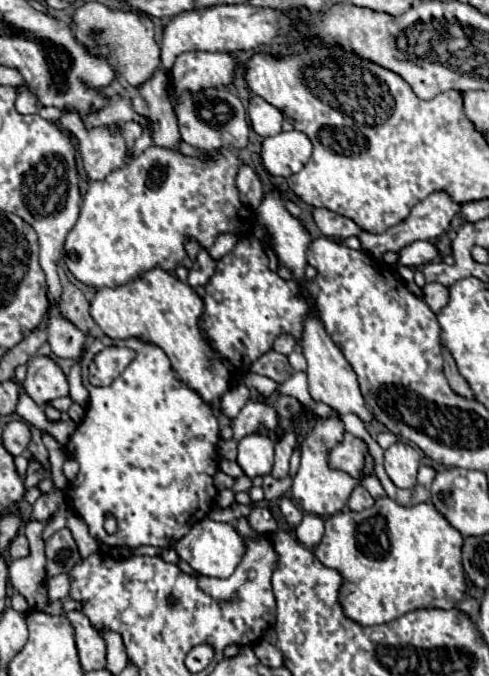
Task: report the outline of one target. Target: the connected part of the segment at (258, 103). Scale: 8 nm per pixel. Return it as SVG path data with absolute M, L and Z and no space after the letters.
M251 97L251 101L249 101L249 119L251 119L253 131L261 137L271 137L271 135L281 133L283 113L277 107L269 105L261 97Z

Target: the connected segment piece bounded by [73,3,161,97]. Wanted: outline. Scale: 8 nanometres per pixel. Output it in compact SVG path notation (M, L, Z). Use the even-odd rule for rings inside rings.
M81 3L79 7L75 7L73 21L75 37L89 49L89 53L113 57L119 63L115 81L103 89L107 97L117 97L125 87L139 87L161 65L161 51L153 37L153 21L149 15L135 11L113 11L101 3Z

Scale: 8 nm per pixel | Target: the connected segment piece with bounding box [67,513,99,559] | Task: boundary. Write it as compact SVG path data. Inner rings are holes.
M73 513L73 515L67 519L67 527L69 527L69 531L71 531L73 537L75 537L75 543L77 543L77 547L79 547L81 559L85 559L85 557L89 557L89 555L93 555L93 553L99 551L99 541L89 535L89 529L87 529L85 521L81 521L79 515Z

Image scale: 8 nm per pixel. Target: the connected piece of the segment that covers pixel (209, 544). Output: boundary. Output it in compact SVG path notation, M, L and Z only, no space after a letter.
M203 519L201 523L193 525L193 529L185 537L181 537L181 541L177 541L175 551L197 573L201 573L205 577L225 579L239 565L239 561L241 561L241 557L245 553L245 539L229 523L217 523L217 521L211 521L211 519Z

